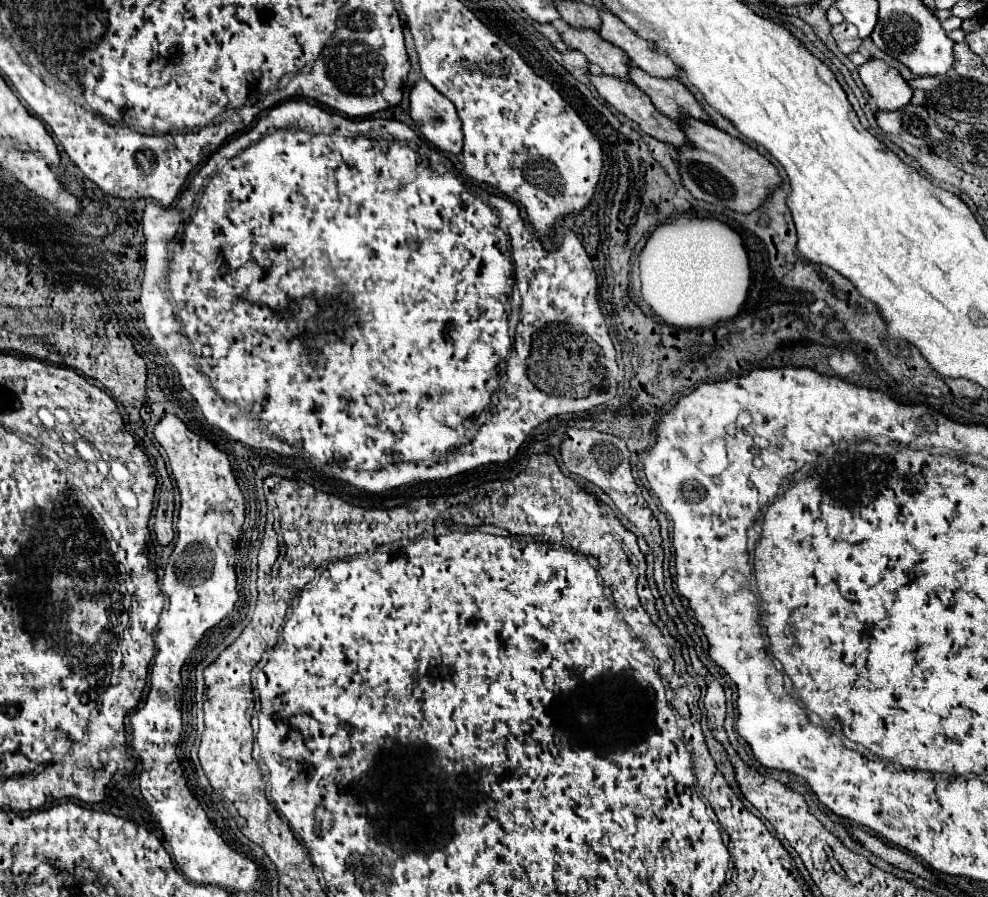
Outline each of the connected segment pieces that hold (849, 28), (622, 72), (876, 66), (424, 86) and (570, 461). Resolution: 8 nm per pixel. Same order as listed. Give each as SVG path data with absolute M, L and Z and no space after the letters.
M848 22L832 26L832 36L834 36L840 52L844 52L844 54L858 52L858 48L862 44L862 40L858 36L858 30L852 24L848 24Z
M568 28L562 34L564 42L574 48L580 50L590 64L602 68L606 76L616 76L620 80L628 80L628 68L630 68L630 58L624 50L620 50L618 46L610 44L608 40L604 40L598 32L588 32L582 28Z
M870 58L860 68L860 78L878 110L898 110L912 98L912 88L900 72L880 58Z
M424 78L410 92L410 116L424 138L438 150L448 154L462 152L464 134L454 104Z
M568 428L566 434L562 436L560 444L560 454L564 460L564 466L572 472L578 474L596 486L600 486L616 504L616 508L636 526L640 534L644 534L648 546L652 550L660 548L662 538L660 538L660 524L654 518L652 510L648 508L640 488L636 486L632 472L630 472L630 452L626 448L626 442L620 440L614 434L598 432L598 430L586 430L586 428Z

